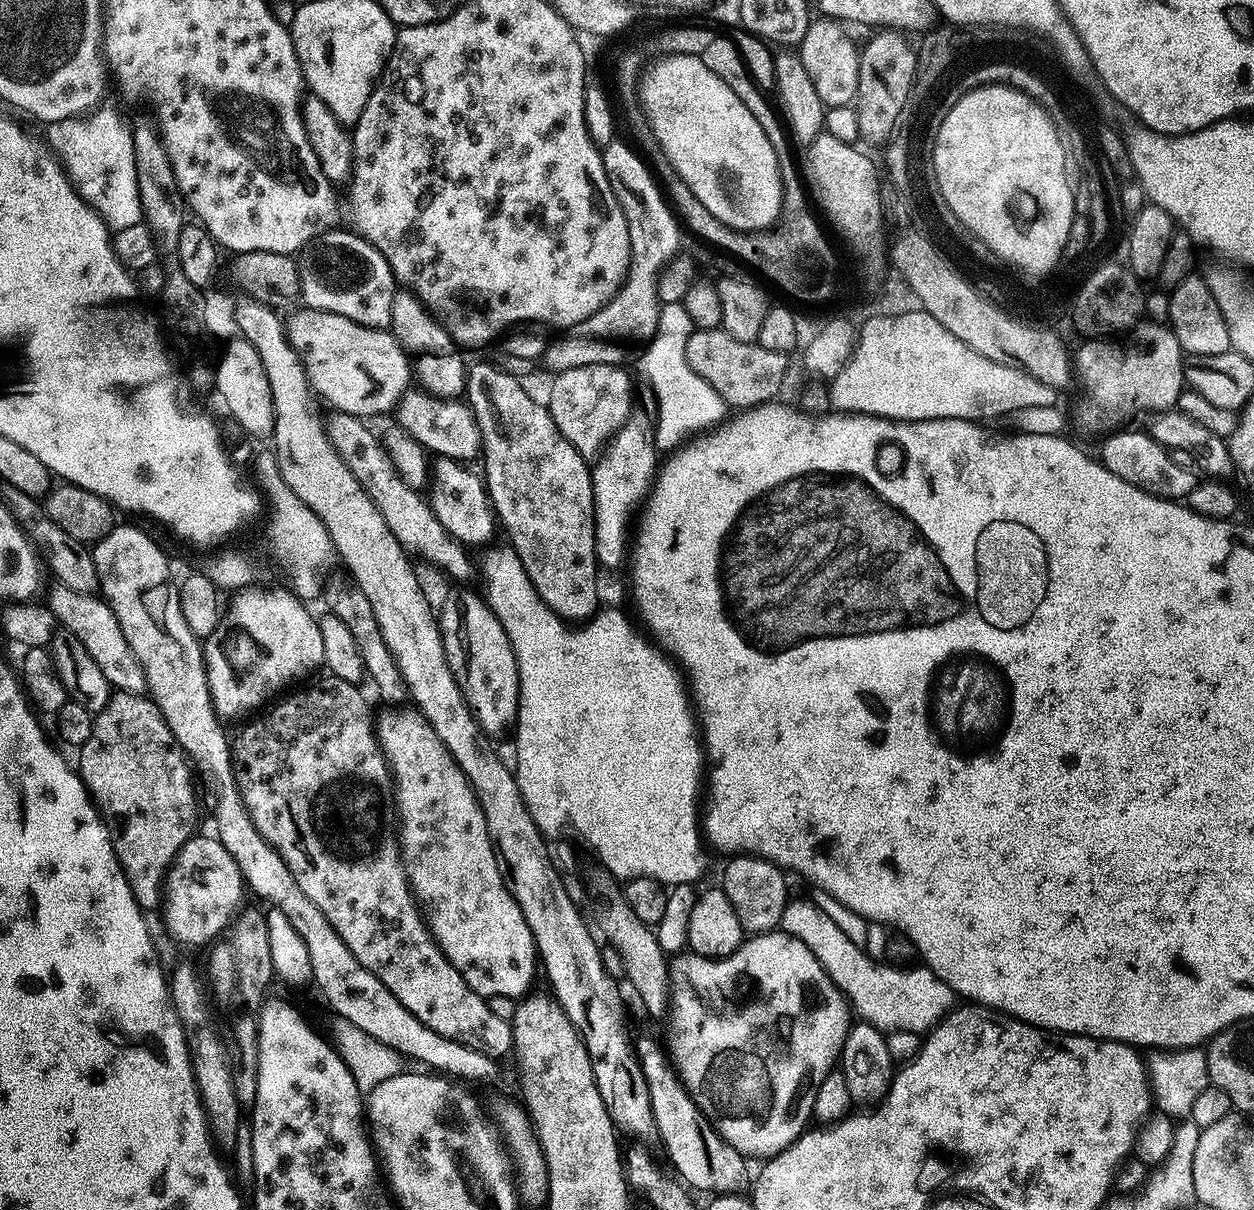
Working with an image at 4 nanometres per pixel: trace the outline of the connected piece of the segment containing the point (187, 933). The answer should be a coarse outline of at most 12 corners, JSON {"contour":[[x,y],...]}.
{"contour":[[194,834],[172,860],[162,913],[178,943],[208,946],[246,896],[238,862]]}

